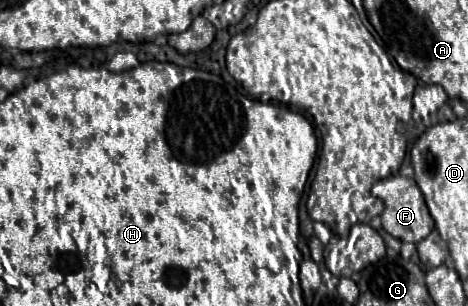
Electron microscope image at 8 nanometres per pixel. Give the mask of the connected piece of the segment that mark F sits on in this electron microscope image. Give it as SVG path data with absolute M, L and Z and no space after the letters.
M395 174L391 178L383 178L373 186L371 194L375 198L383 200L383 204L385 204L385 208L381 212L381 222L383 222L383 230L389 232L391 236L395 236L403 242L417 244L435 228L435 222L427 210L423 194L421 194L421 190L413 178L405 178L401 174Z

